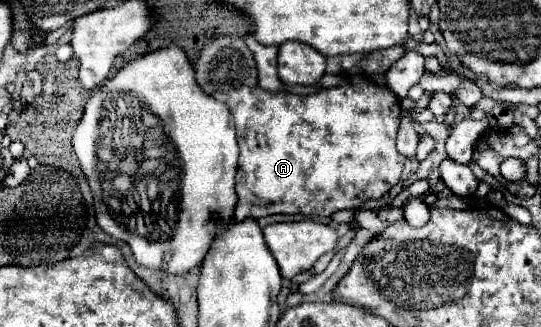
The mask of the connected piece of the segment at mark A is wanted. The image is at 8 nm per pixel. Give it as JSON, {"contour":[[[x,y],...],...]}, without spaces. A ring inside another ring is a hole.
{"contour":[[[346,76],[340,86],[326,88],[308,96],[286,92],[268,92],[260,86],[240,86],[228,92],[216,92],[216,98],[226,102],[232,110],[240,160],[236,174],[238,206],[234,218],[262,218],[270,214],[306,214],[332,216],[338,210],[356,210],[366,200],[382,198],[394,184],[398,184],[406,156],[396,150],[396,132],[400,124],[400,98],[378,86],[370,76]]]}

